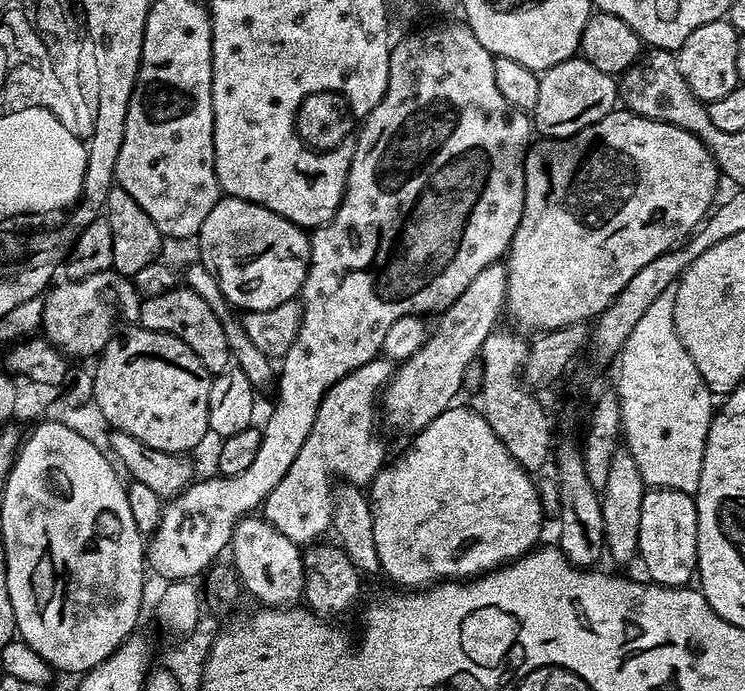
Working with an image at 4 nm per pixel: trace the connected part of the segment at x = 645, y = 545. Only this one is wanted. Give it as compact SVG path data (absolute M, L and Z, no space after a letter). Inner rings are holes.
M649 487L642 498L642 518L638 522L638 560L648 571L647 579L663 588L682 588L688 580L697 575L696 555L698 554L698 514L696 502L691 495L679 492L677 488Z

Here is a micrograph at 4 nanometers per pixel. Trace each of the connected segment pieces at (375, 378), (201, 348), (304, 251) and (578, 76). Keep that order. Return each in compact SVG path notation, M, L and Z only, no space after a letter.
M377 358L362 367L354 369L350 374L343 376L323 396L319 404L318 415L307 435L306 442L298 452L290 470L286 470L286 477L264 499L262 515L274 526L274 530L282 530L290 542L301 546L311 546L321 539L324 531L332 528L332 496L334 484L328 481L328 476L342 482L357 486L371 485L373 476L380 471L385 463L384 444L374 433L374 418L381 392L387 387L394 371L393 363L386 358Z
M187 286L171 288L166 294L158 294L158 298L141 300L138 324L141 328L177 336L179 340L186 342L186 346L190 346L190 350L194 350L194 354L198 354L198 358L213 374L219 374L229 367L230 355L226 337L218 318L206 302Z
M224 196L202 222L199 263L214 276L222 294L240 310L261 312L299 297L308 273L310 236L300 225L242 198Z
M581 56L567 59L539 75L538 100L532 111L535 131L545 139L568 139L612 112L619 99L617 79Z

